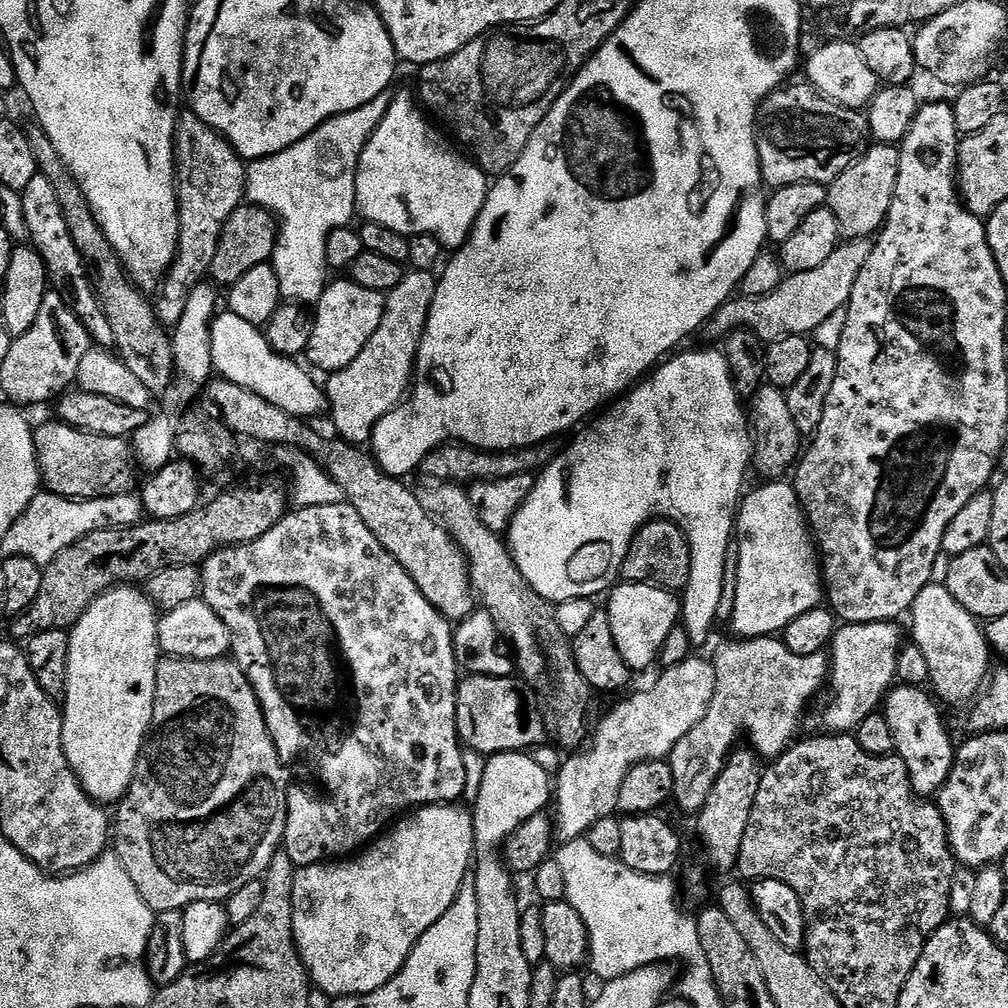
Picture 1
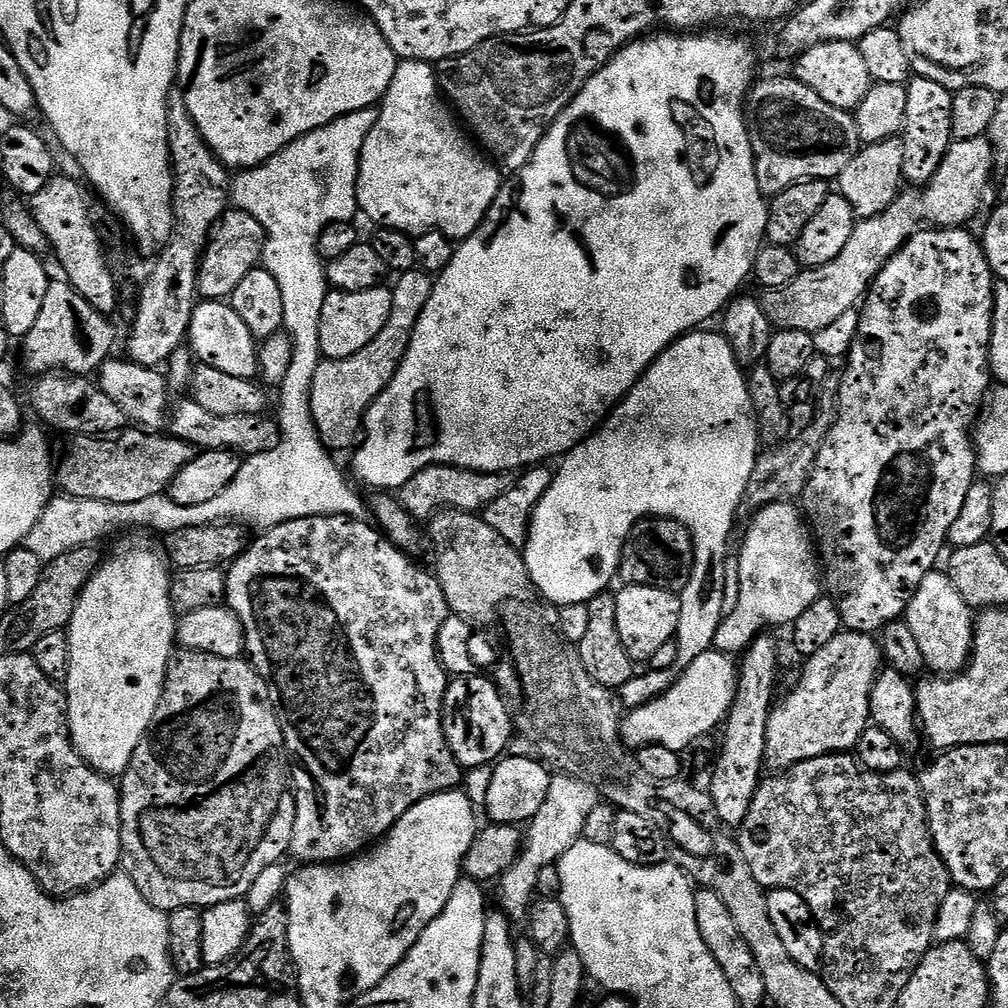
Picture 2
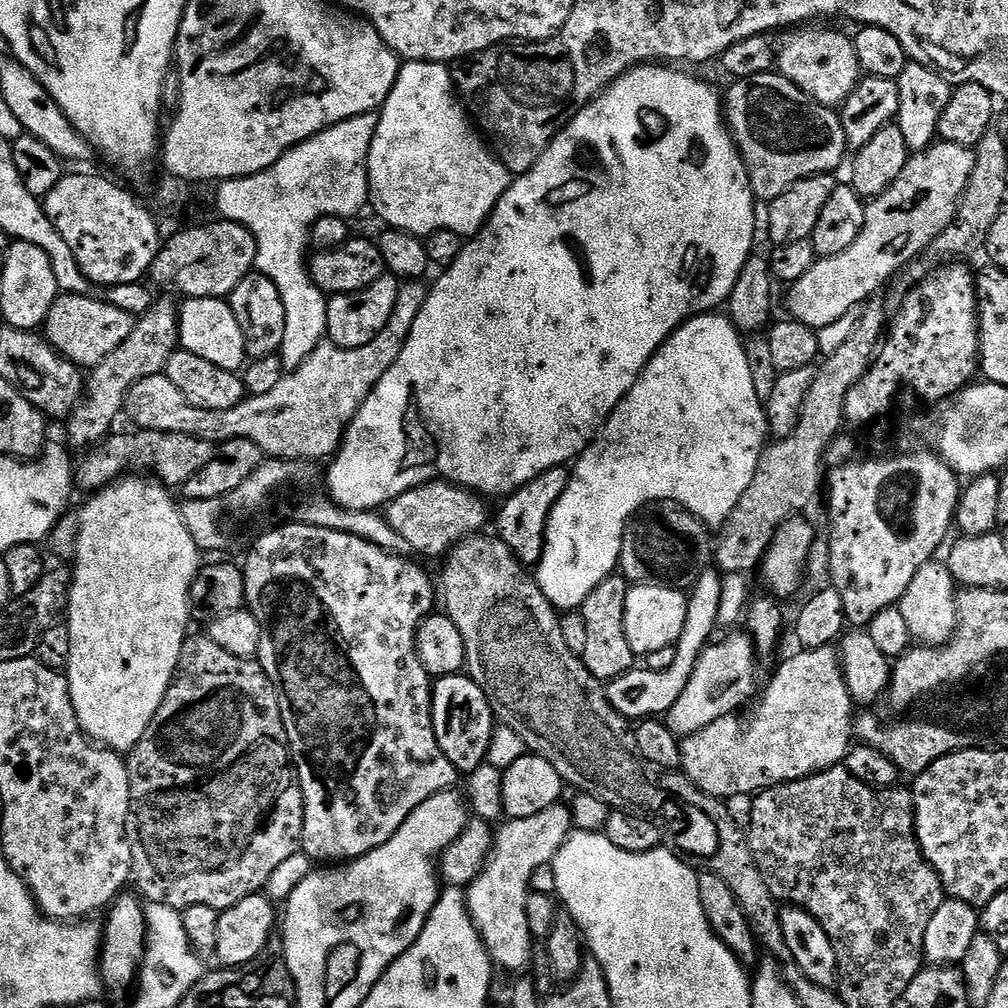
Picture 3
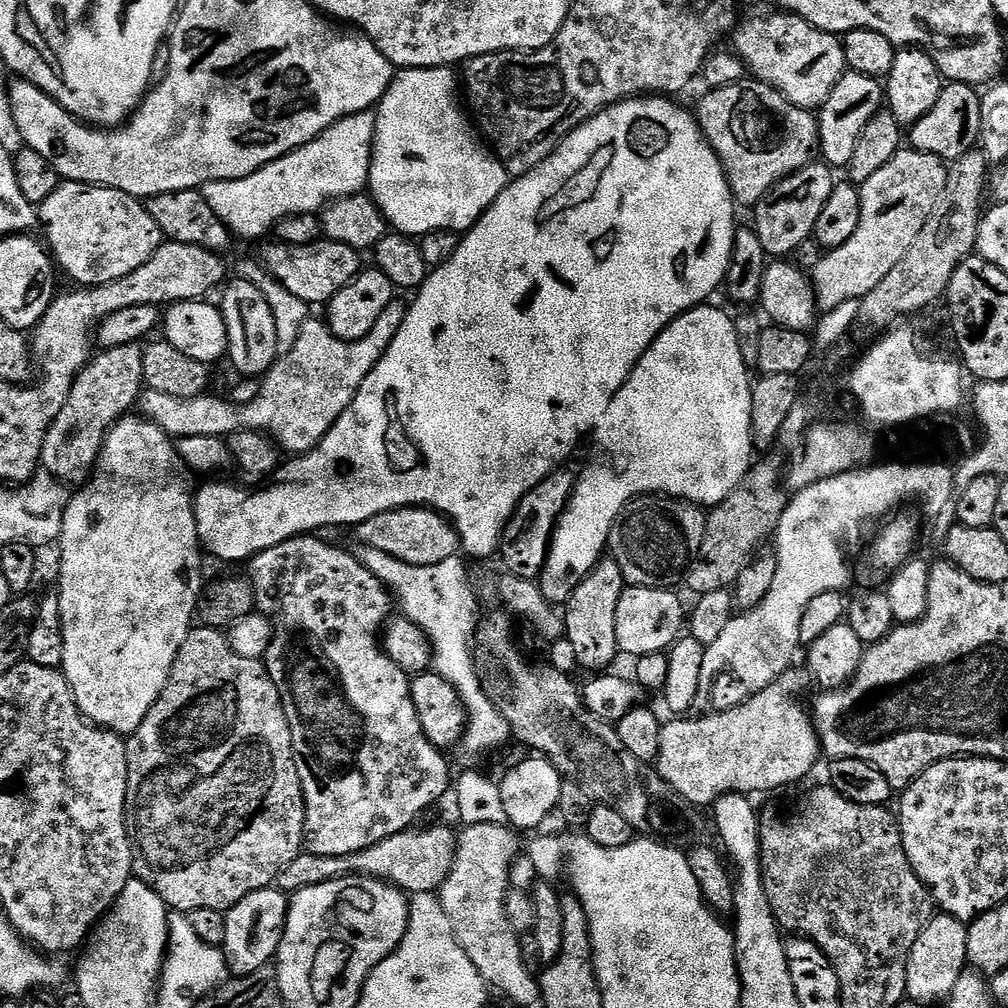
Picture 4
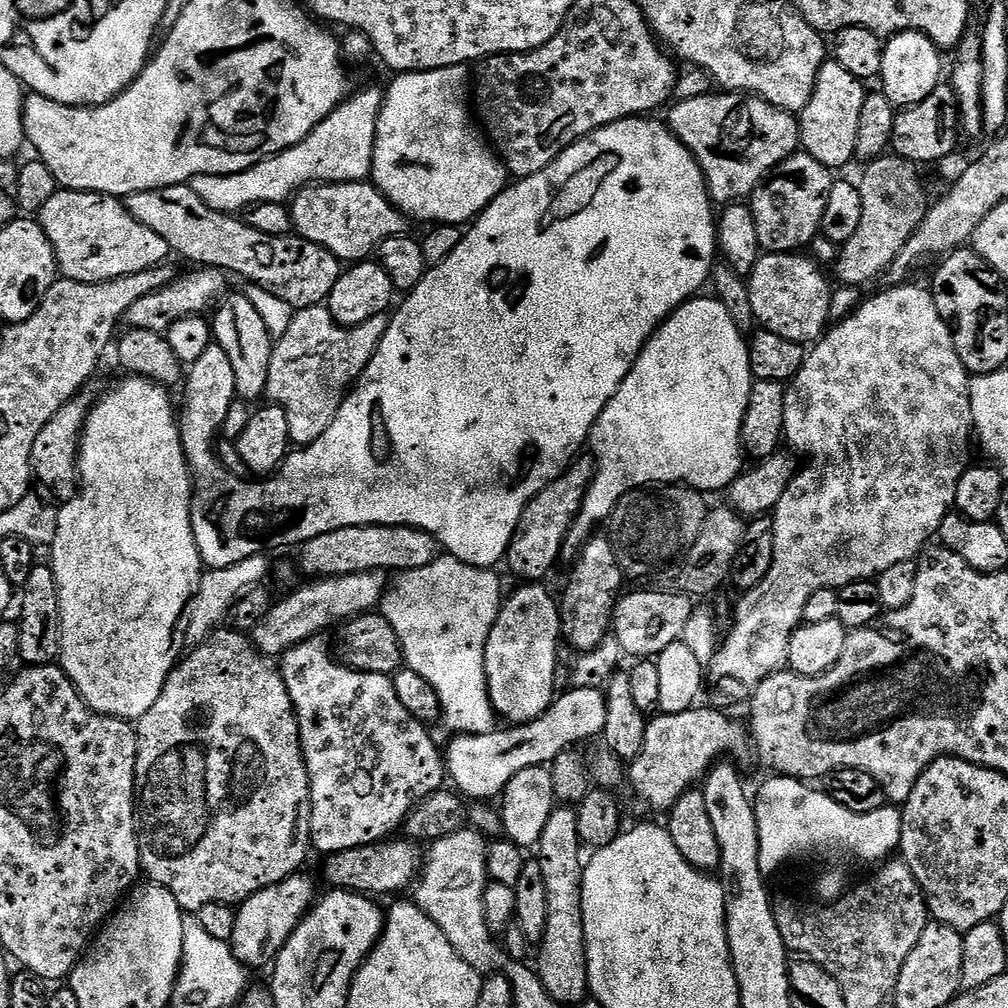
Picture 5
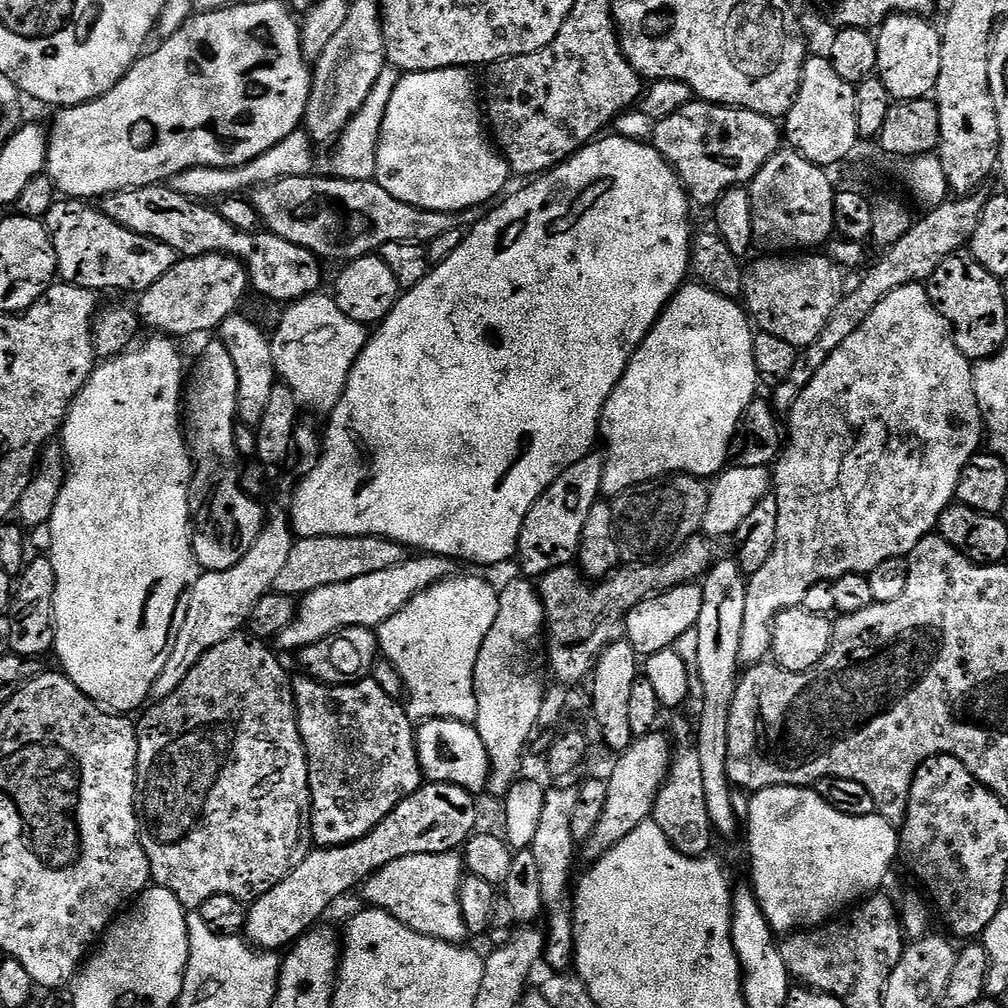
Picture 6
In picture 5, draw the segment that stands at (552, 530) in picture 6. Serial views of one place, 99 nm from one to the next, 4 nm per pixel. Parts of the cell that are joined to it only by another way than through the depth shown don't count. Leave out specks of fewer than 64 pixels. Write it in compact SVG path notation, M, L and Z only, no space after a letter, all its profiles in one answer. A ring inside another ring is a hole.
M584 454L566 469L546 490L542 490L522 510L522 518L514 530L514 538L508 547L506 565L524 582L544 582L556 568L560 551L565 551L568 532L584 505L588 487L596 473L596 461L591 455Z

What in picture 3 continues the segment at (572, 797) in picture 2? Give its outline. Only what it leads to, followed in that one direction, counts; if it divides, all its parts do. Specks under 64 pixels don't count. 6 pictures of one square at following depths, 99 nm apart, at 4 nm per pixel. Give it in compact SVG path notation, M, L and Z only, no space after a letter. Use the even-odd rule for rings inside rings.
M560 802L552 804L530 818L505 819L505 824L495 829L488 863L466 889L468 912L476 933L497 969L520 972L532 963L534 937L526 922L526 902L534 870L551 864L574 830L570 807L562 805Z

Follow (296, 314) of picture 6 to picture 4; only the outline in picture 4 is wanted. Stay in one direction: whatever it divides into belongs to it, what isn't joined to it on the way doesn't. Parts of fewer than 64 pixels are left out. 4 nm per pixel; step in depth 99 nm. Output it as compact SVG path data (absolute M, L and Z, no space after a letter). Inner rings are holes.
M397 298L382 310L382 318L366 338L346 343L328 329L323 319L309 318L298 334L298 342L283 353L263 377L260 393L254 402L234 404L205 394L190 400L170 398L170 394L145 391L138 401L141 413L167 436L235 437L237 432L263 432L272 437L285 453L303 454L318 447L322 438L338 422L358 394L362 382L378 366L385 350L394 342L394 334L408 313L405 301Z

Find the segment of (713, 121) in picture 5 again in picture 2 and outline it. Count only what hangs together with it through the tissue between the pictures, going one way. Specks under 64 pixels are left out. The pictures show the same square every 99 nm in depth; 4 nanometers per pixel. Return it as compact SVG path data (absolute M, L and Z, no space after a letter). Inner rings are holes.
M788 76L757 79L744 101L758 186L768 198L802 180L835 181L862 147L852 112L822 102L810 86Z

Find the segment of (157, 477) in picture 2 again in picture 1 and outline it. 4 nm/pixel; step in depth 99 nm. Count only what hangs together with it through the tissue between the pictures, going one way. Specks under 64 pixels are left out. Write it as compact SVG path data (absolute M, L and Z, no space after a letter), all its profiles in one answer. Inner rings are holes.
M55 418L49 420L49 424L44 424L41 428L37 427L34 432L36 457L40 463L40 478L47 491L65 496L68 500L93 500L133 491L132 483L136 480L138 465L136 453L132 451L131 443L125 437L90 434L69 424L61 424Z

